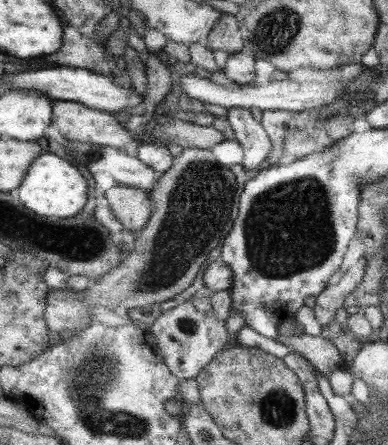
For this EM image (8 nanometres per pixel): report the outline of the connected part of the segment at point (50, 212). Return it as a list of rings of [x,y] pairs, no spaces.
[[[48,152],[36,156],[23,186],[18,188],[22,202],[28,208],[32,208],[32,212],[38,216],[56,216],[56,218],[76,216],[88,200],[88,182],[80,171],[78,166],[74,168],[70,162],[66,162],[66,158],[62,160],[56,154]]]

